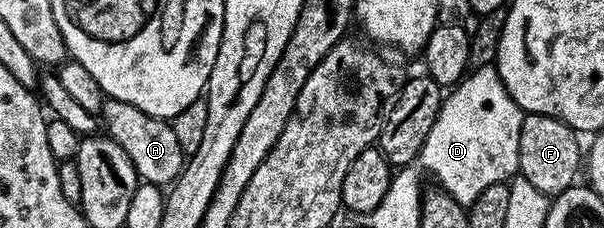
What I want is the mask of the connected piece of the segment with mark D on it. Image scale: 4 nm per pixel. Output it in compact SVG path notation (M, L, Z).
M497 66L473 68L462 82L443 98L440 113L432 129L428 129L428 141L424 141L417 162L422 163L428 174L438 178L437 186L445 194L450 195L457 203L469 205L476 201L481 191L488 186L507 182L509 175L518 175L518 134L523 114L522 108L516 105L516 101L508 93Z

